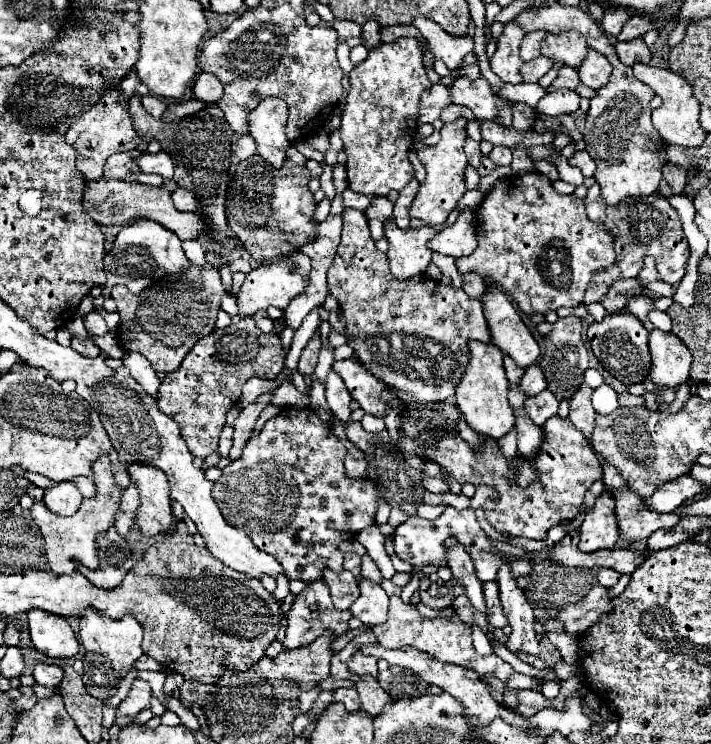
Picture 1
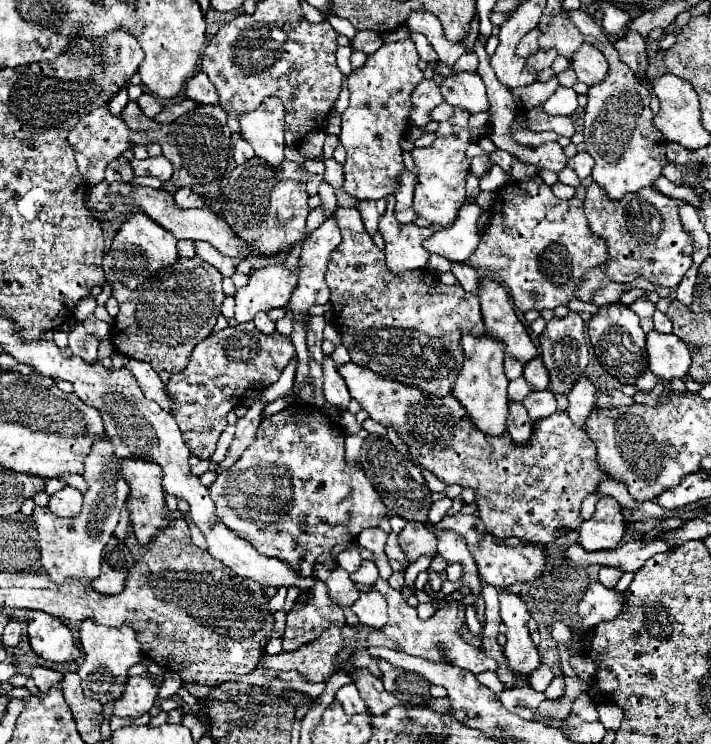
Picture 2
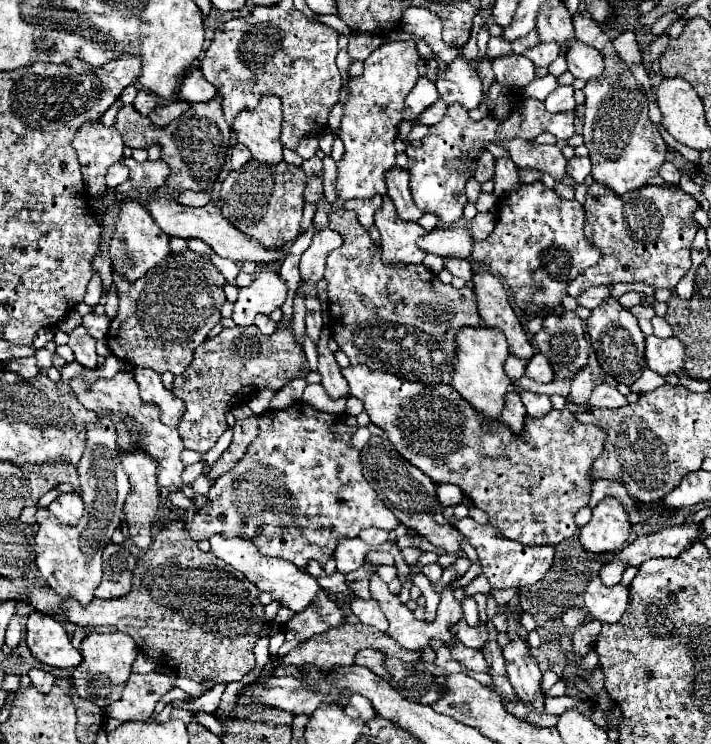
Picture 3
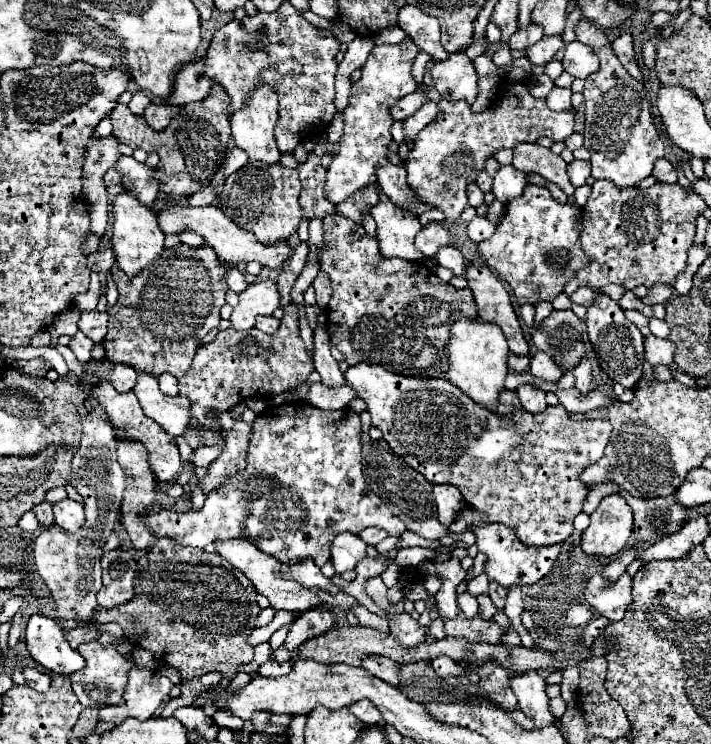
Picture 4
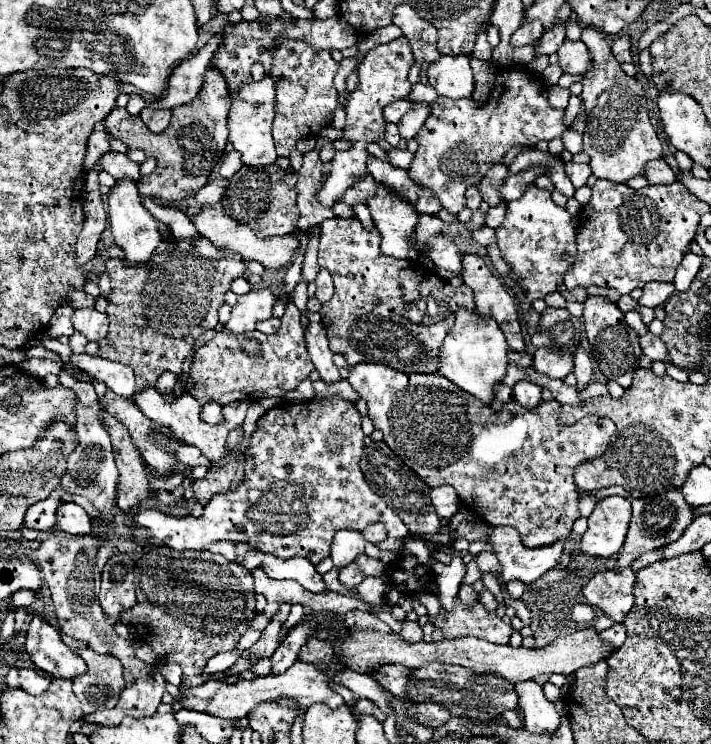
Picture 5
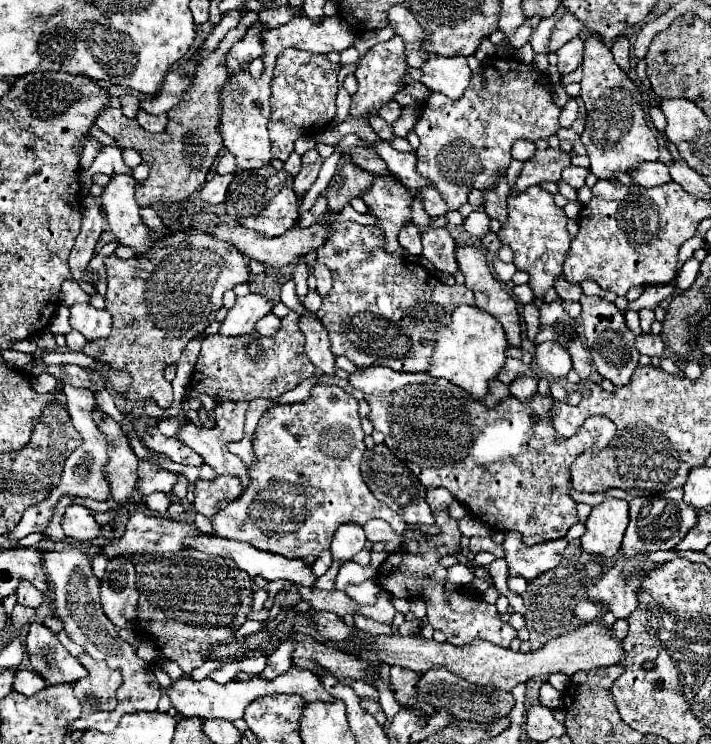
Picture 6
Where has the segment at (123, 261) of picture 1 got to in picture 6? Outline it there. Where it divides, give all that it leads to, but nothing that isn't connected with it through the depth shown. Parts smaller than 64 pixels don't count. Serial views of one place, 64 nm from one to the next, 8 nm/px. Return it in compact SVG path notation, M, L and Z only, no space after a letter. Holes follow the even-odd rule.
M126 174L112 176L110 184L104 188L100 204L106 212L110 230L122 246L128 246L142 256L152 248L156 238L150 236L152 228L148 228L140 216L140 206L134 198L136 180Z

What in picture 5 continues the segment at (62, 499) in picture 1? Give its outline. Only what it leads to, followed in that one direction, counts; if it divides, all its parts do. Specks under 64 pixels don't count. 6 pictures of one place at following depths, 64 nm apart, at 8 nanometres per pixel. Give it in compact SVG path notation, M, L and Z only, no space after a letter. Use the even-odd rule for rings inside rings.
M62 502L56 510L56 520L60 530L68 534L88 534L90 532L90 516L84 512L82 506L74 502Z

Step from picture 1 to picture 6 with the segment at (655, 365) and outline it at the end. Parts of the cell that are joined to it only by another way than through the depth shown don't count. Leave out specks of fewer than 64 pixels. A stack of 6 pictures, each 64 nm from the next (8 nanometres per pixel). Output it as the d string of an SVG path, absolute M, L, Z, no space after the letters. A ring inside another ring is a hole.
M640 334L636 338L636 348L640 354L646 356L664 356L664 342L656 334Z

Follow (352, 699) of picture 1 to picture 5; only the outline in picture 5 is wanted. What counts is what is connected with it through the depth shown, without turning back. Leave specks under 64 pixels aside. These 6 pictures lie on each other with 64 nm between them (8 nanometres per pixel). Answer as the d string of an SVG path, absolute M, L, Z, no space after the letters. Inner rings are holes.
M358 700L358 702L356 702L356 706L354 706L354 712L356 712L356 714L360 714L360 716L370 714L370 716L374 716L374 718L376 718L376 720L380 720L380 722L384 722L384 720L386 720L386 714L384 714L384 712L380 712L380 708L376 708L376 704L372 704L370 700Z

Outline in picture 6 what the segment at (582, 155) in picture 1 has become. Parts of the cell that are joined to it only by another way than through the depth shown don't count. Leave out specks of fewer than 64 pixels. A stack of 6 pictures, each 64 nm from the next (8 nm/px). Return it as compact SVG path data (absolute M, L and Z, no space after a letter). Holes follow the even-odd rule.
M570 164L568 168L564 168L562 178L564 178L574 190L578 190L578 188L584 186L584 180L586 180L588 174L590 174L588 168L580 168L580 166L572 166L572 164Z

